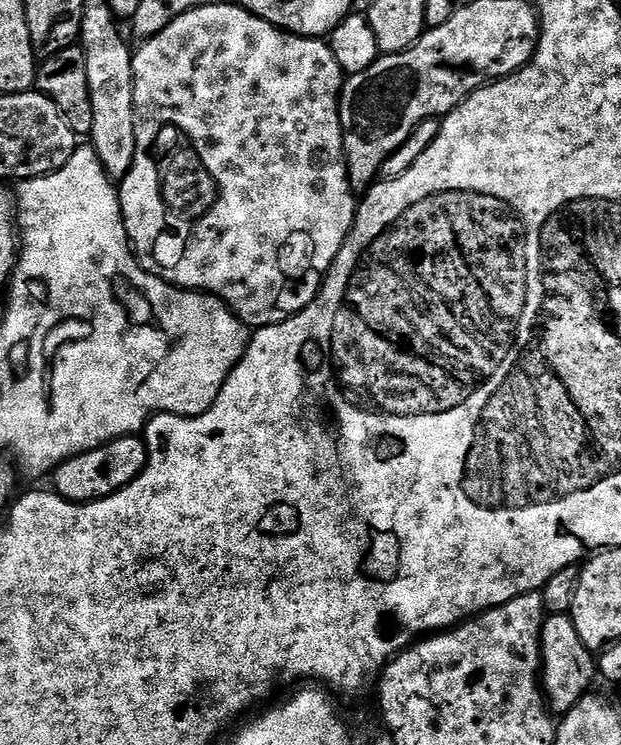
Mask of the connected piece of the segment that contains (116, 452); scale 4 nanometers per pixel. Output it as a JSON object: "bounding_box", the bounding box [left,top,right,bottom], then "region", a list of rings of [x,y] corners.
{"bounding_box":[51,435,148,504],"region":[[[143,435],[120,436],[109,444],[83,452],[65,464],[59,464],[55,472],[51,473],[51,487],[63,500],[71,500],[73,504],[89,504],[92,500],[106,498],[134,482],[134,478],[142,474],[147,461],[148,445],[145,444]]]}

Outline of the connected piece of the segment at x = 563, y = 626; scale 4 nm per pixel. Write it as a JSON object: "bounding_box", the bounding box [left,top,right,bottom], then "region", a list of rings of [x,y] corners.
{"bounding_box":[540,615,597,714],"region":[[[545,615],[542,634],[540,635],[540,682],[549,709],[556,714],[570,711],[582,697],[589,695],[593,691],[592,683],[597,683],[597,680],[597,657],[594,655],[593,649],[588,648],[586,642],[582,642],[582,637],[578,635],[578,630],[574,627],[571,615]]]}

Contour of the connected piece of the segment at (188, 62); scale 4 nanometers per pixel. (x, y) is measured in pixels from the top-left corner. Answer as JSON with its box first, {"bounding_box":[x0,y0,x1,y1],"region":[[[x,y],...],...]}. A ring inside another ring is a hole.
{"bounding_box":[118,2,358,329],"region":[[[214,2],[210,6],[192,8],[174,18],[166,30],[143,41],[139,47],[132,57],[136,149],[130,170],[118,184],[120,213],[124,216],[129,242],[146,271],[157,272],[163,280],[175,284],[177,288],[216,296],[240,319],[241,324],[253,329],[281,324],[310,306],[320,292],[320,285],[328,275],[334,258],[338,258],[342,246],[348,241],[352,223],[356,220],[358,196],[348,177],[340,125],[340,92],[344,88],[345,72],[340,69],[331,47],[323,39],[293,36],[282,28],[275,28],[262,17],[247,12],[236,2]]]}

